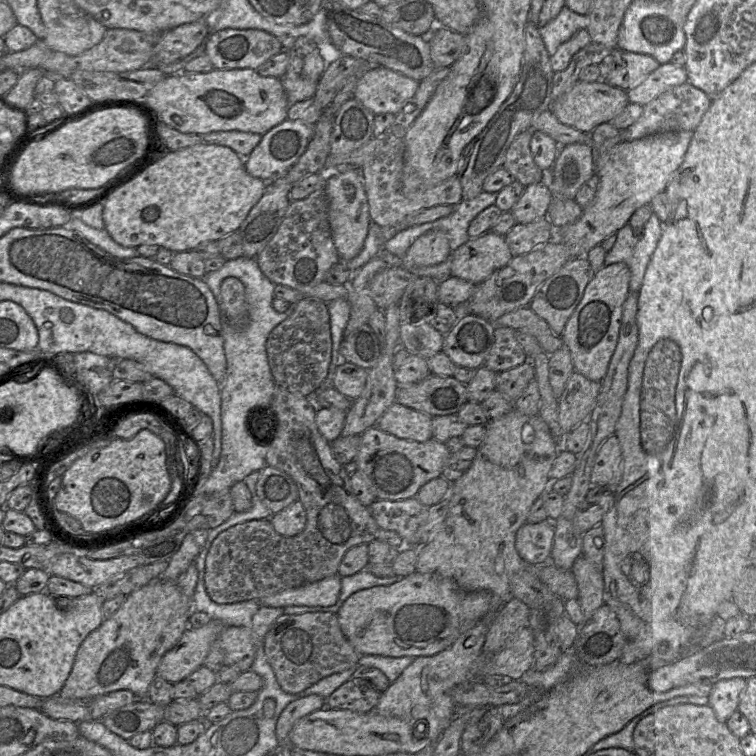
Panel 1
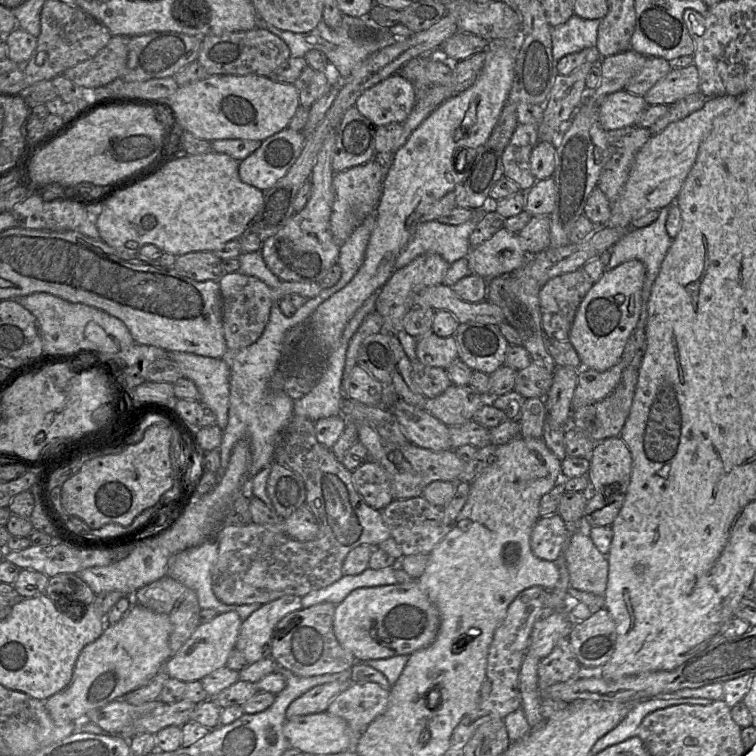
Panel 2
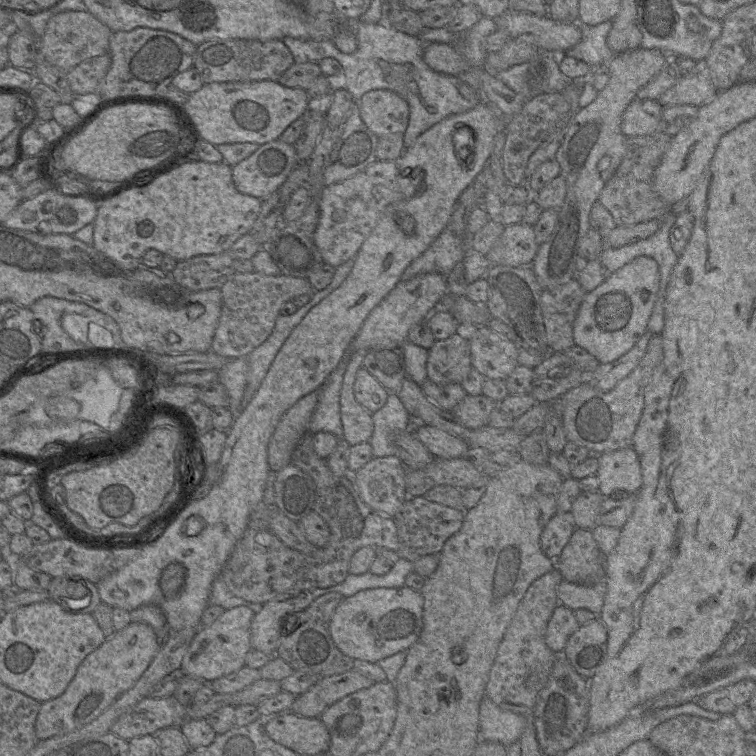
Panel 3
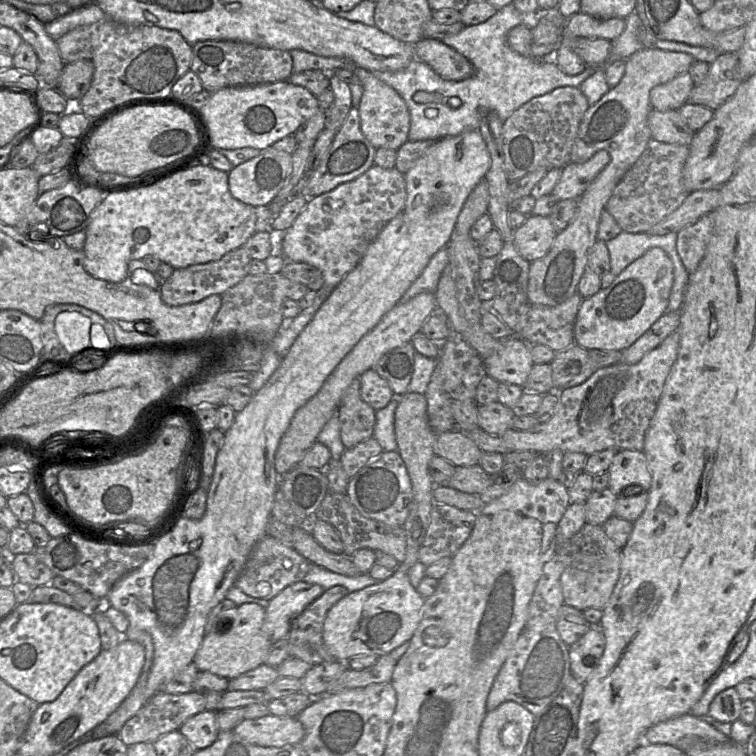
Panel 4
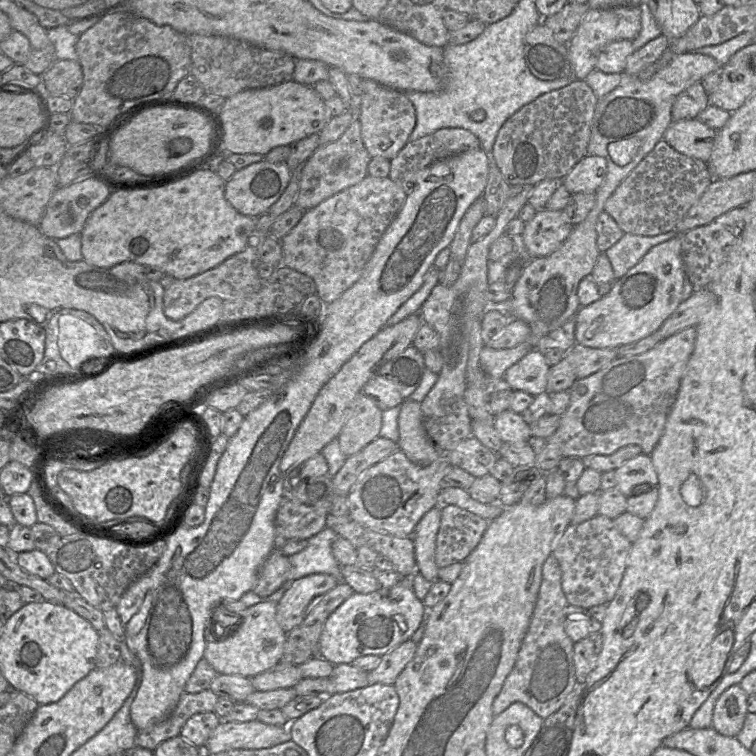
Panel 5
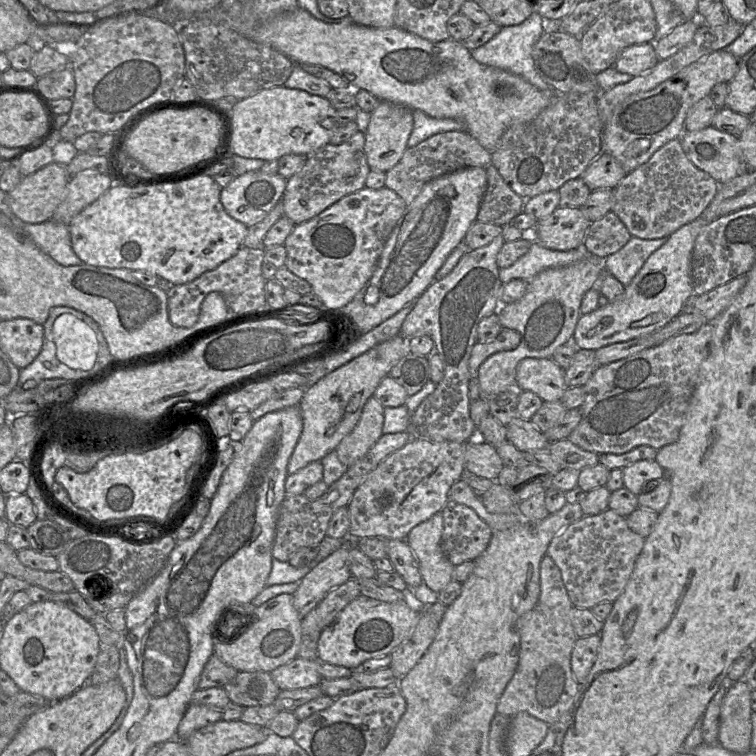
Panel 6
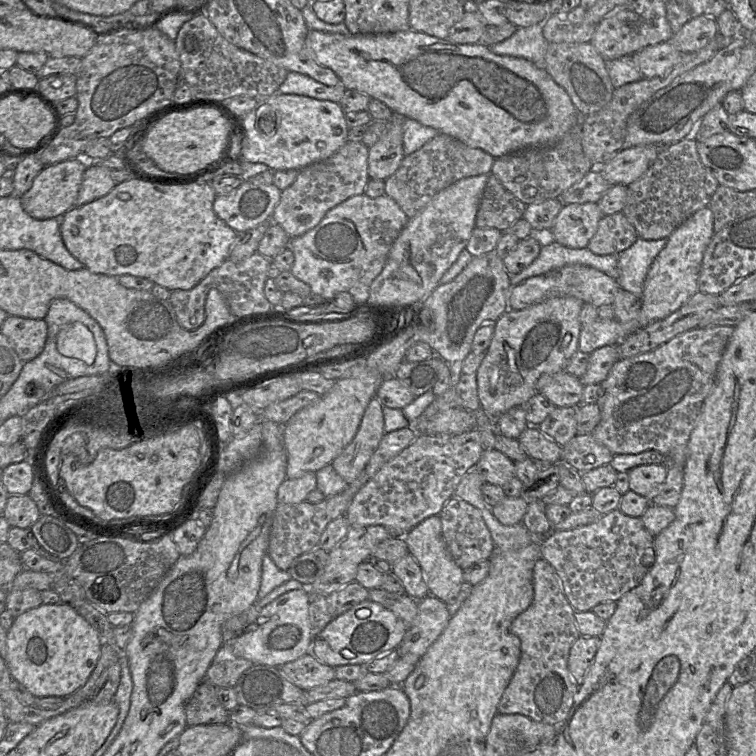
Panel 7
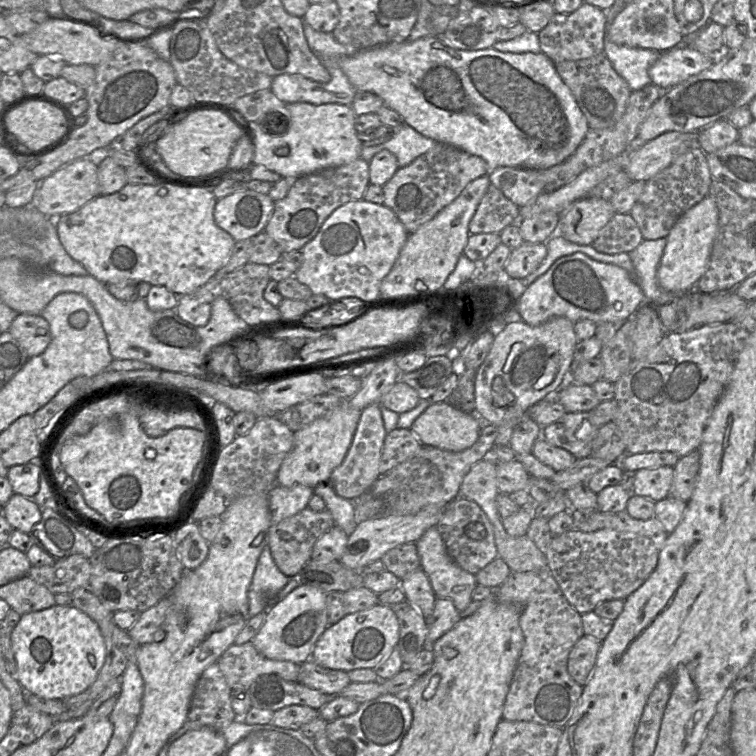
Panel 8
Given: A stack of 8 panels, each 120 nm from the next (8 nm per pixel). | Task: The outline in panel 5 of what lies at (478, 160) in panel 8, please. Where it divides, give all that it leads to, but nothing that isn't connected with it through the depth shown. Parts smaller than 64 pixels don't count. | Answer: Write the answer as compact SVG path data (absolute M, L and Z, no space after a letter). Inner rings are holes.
M442 128L415 141L408 141L390 164L388 177L408 195L416 184L417 175L433 163L457 154L481 148L480 140L463 128Z

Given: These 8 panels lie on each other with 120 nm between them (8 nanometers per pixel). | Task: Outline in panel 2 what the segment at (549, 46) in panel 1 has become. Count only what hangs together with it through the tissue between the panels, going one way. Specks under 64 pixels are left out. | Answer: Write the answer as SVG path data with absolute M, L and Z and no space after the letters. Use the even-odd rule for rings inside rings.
M573 14L570 19L565 22L564 24L558 25L556 27L552 27L551 31L551 37L552 37L552 55L553 59L555 61L555 68L556 68L556 63L564 56L579 52L585 48L589 47L596 47L597 43L597 35L598 35L598 28L600 24L599 19L583 19L580 18L579 16Z

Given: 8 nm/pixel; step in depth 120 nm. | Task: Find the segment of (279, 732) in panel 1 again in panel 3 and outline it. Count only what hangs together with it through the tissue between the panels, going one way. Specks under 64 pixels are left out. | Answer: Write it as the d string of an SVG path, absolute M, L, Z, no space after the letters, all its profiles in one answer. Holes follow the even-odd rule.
M354 670L329 677L319 678L319 680L309 690L295 697L289 712L304 718L320 717L328 707L342 698L361 689L369 688L373 684L374 682L371 679Z

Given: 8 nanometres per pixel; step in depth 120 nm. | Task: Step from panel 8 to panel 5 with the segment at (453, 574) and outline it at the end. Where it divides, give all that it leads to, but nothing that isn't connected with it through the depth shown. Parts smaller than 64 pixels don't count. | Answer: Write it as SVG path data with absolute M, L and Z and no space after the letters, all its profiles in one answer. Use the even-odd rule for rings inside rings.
M436 506L417 523L411 537L414 542L417 571L429 582L438 580L439 568L435 561L435 548L440 519L440 506Z

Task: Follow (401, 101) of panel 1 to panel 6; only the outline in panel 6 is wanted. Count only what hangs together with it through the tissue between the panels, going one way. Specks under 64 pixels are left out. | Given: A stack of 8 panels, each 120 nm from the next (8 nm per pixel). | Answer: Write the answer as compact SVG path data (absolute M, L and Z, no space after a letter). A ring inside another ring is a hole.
M380 101L371 113L364 150L370 170L388 172L402 158L413 129L413 110Z

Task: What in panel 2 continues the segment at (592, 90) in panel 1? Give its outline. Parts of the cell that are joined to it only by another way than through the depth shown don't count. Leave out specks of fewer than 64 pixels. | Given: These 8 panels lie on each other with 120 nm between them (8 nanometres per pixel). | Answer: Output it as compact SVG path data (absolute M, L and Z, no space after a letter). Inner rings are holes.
M624 90L614 92L601 102L599 122L606 131L633 126L647 105L643 96Z

